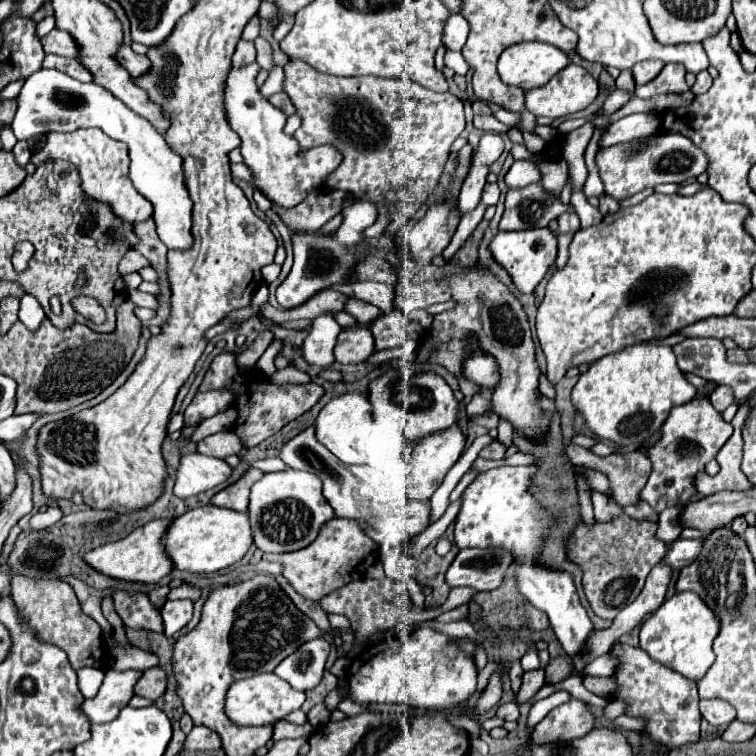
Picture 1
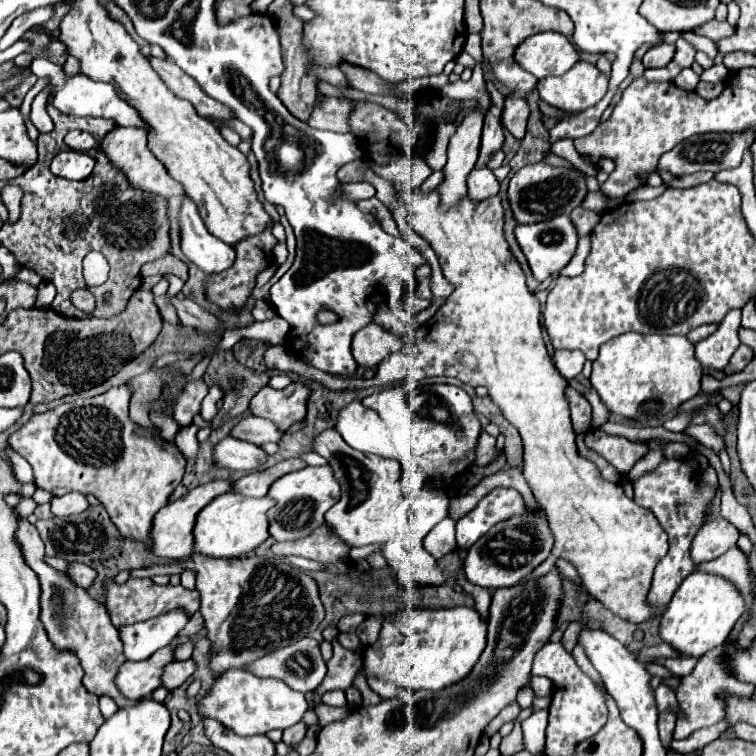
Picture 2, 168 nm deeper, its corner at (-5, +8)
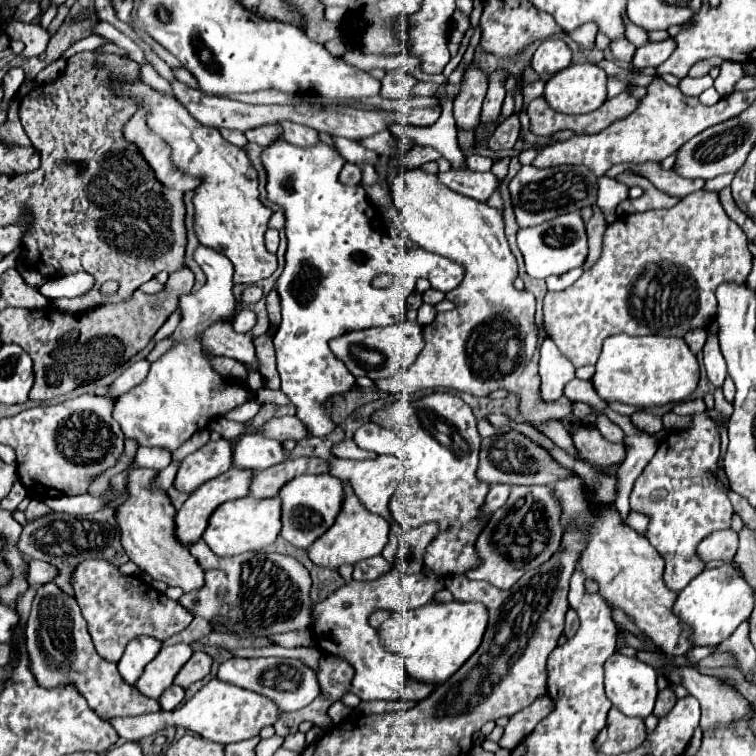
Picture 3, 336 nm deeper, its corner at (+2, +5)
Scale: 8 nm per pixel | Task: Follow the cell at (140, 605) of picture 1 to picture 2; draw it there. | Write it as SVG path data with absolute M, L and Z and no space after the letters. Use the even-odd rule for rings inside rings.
M128 578L124 584L116 584L114 580L108 580L108 582L104 582L104 590L106 590L104 606L116 628L144 622L144 620L156 618L160 614L166 614L170 610L176 610L176 608L183 608L192 617L200 608L200 594L196 590L186 590L182 586L170 586L170 584L158 586L148 578Z

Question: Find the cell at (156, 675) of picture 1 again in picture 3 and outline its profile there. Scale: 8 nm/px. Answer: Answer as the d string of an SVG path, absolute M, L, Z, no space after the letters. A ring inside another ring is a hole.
M195 651L193 657L181 667L181 671L175 675L175 685L187 689L191 683L207 677L211 671L211 657L203 651Z

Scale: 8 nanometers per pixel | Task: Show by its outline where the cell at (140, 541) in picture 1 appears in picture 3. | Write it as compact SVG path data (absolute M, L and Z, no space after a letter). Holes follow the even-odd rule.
M233 467L233 469L225 471L223 475L219 475L219 477L211 479L211 481L203 483L199 489L195 489L195 491L189 495L189 499L181 505L181 509L177 511L177 515L175 515L175 537L181 539L187 547L193 545L195 541L199 541L201 535L203 535L203 531L205 531L205 527L207 527L209 515L211 515L221 503L231 501L231 499L245 497L245 495L249 493L249 479L251 479L251 475L253 475L253 471L235 469L235 467Z

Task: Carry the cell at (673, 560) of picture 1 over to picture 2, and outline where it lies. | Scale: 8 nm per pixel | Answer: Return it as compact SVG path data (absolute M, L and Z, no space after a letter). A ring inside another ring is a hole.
M720 516L716 520L708 520L702 526L702 530L698 530L692 542L692 560L700 564L722 556L724 550L730 550L732 546L736 546L738 536L740 532L728 520Z

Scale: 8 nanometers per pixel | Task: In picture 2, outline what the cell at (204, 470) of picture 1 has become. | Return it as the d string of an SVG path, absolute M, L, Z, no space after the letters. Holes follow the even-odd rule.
M224 438L214 450L214 462L230 470L256 470L268 460L268 454L252 442Z

